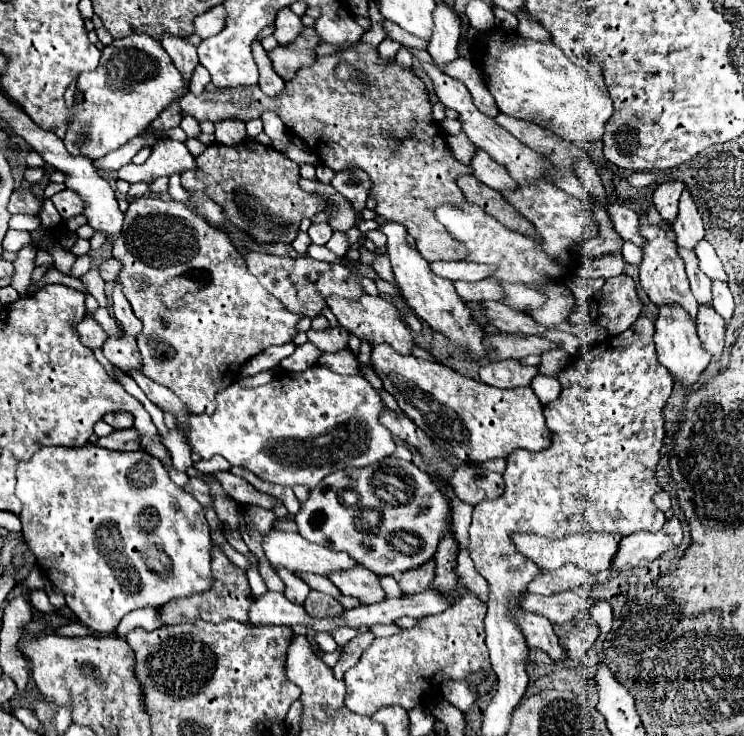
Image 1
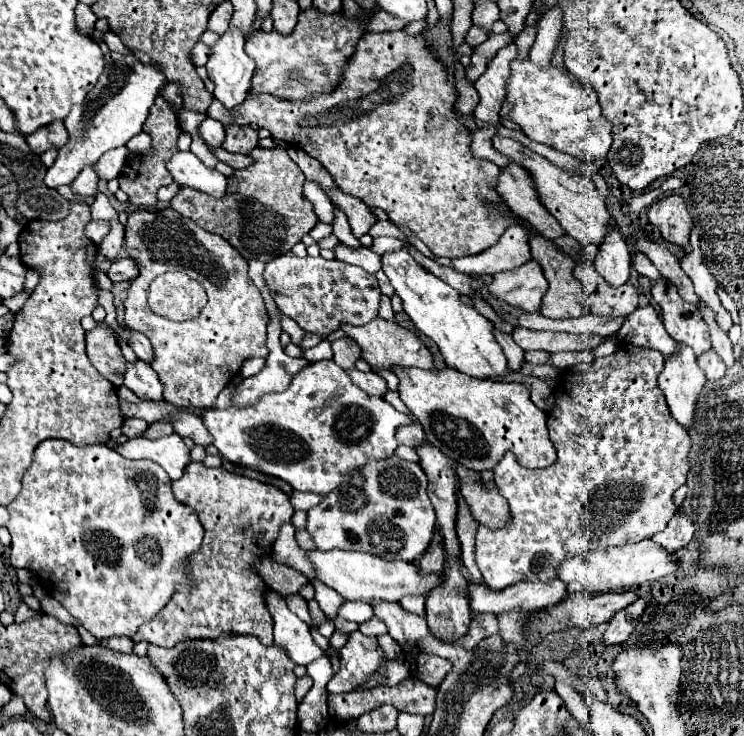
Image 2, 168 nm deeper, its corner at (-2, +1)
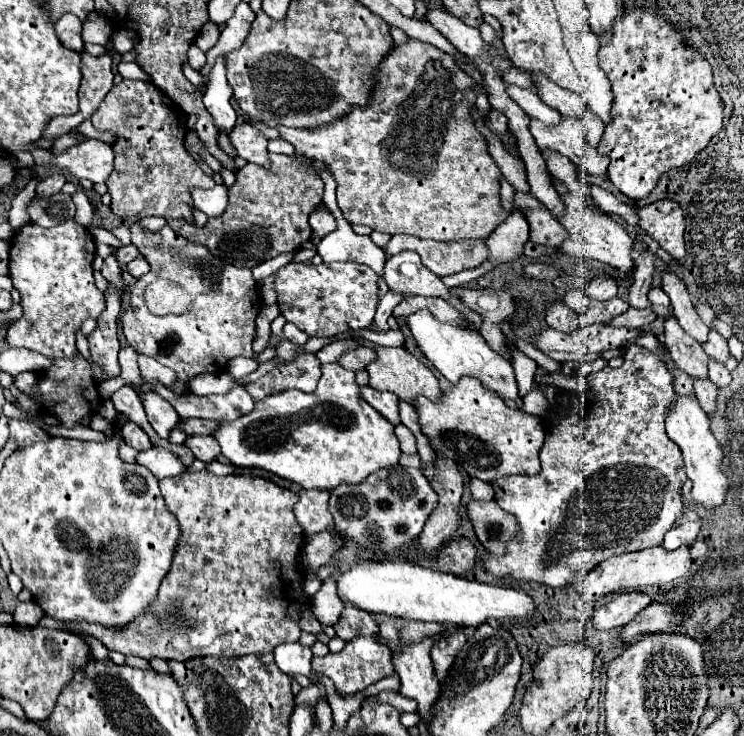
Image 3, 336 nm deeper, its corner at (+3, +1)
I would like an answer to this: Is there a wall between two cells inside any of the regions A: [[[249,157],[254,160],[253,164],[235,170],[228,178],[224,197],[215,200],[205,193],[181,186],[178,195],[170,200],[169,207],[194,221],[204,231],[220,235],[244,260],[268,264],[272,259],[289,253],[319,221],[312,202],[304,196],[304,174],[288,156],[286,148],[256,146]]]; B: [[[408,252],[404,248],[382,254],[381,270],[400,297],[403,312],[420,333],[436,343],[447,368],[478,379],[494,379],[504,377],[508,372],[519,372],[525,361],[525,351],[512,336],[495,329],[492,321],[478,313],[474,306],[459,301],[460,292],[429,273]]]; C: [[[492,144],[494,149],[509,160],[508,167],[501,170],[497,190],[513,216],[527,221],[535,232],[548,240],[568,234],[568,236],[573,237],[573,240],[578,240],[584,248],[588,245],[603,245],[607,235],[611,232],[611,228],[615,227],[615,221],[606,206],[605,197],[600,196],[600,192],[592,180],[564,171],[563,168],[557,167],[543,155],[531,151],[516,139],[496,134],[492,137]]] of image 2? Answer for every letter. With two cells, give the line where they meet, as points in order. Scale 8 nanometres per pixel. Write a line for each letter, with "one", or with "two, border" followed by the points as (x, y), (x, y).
A: one
B: two, border (494, 328), (492, 330), (493, 337), (503, 350), (509, 371)
C: two, border (509, 162), (519, 163), (531, 175), (543, 206), (559, 222), (566, 233)

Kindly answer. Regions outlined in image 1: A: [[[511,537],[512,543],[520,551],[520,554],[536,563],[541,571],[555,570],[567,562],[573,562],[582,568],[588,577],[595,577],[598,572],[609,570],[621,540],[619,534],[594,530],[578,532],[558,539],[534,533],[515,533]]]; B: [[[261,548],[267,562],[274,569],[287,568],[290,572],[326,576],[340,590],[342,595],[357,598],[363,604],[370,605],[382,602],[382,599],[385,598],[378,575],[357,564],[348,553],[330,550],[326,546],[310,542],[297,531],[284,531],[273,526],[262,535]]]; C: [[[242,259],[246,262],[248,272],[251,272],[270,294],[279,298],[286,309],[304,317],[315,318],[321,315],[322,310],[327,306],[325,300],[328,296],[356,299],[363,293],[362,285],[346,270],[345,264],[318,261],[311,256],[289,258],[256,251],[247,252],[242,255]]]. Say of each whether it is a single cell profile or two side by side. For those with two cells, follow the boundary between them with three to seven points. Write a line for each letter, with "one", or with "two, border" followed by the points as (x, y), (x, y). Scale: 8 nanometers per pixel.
A: one
B: two, border (356, 563), (348, 568), (334, 570), (327, 577)
C: one

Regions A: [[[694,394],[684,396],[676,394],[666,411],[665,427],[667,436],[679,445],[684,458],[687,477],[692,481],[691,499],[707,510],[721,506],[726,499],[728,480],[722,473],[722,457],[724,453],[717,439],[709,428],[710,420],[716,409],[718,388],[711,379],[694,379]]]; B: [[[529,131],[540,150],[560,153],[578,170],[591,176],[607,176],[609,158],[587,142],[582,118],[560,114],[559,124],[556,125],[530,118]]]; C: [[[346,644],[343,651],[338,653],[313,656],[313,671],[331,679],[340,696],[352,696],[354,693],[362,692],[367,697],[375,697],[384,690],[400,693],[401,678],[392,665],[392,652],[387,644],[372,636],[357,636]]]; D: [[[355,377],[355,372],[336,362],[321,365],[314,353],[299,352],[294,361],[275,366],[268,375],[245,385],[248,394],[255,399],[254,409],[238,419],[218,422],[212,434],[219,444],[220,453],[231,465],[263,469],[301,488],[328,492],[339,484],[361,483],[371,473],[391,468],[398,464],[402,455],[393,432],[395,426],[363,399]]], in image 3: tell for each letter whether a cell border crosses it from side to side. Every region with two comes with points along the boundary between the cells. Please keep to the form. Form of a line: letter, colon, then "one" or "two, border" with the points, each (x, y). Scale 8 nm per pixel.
A: two, border (694, 393), (699, 406), (708, 415)
B: one
C: two, border (394, 672), (370, 684), (361, 691)
D: two, border (321, 365), (320, 376), (312, 391), (306, 392), (292, 387), (264, 396), (255, 402)

